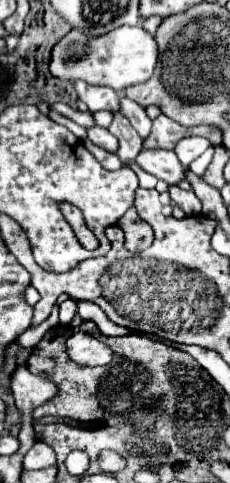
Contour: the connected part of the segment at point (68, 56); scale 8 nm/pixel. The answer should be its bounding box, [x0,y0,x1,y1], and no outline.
[50,26,158,92]

